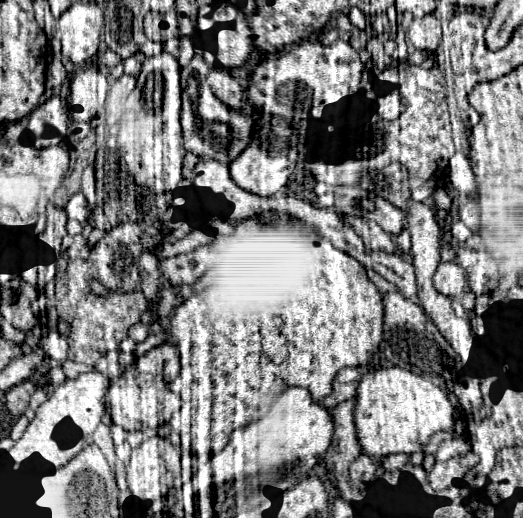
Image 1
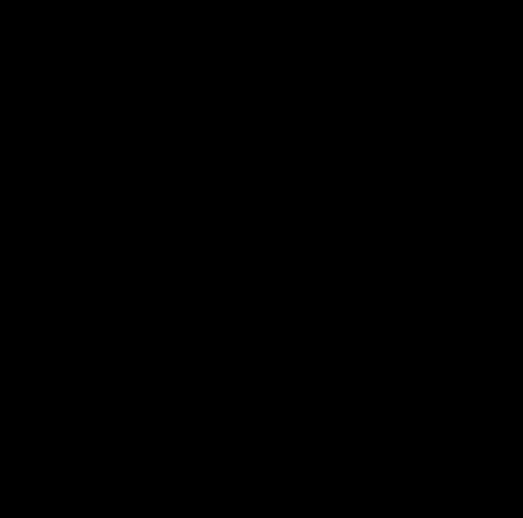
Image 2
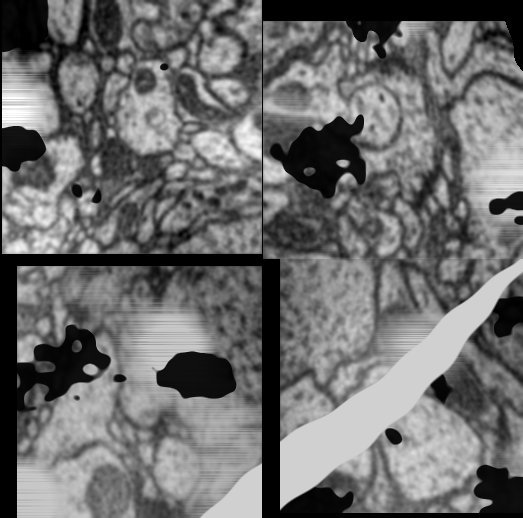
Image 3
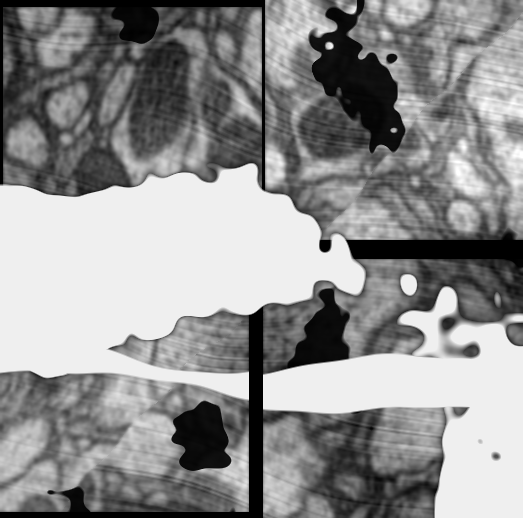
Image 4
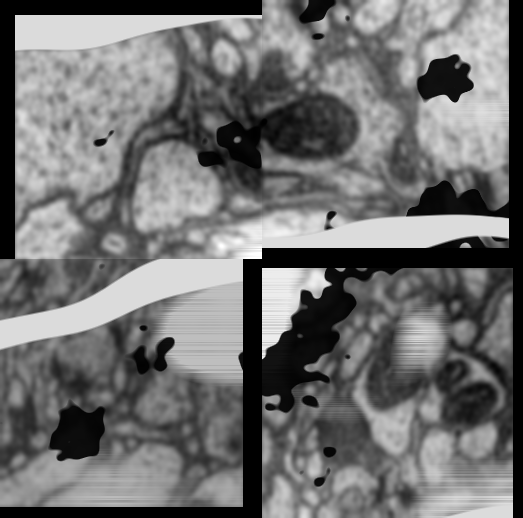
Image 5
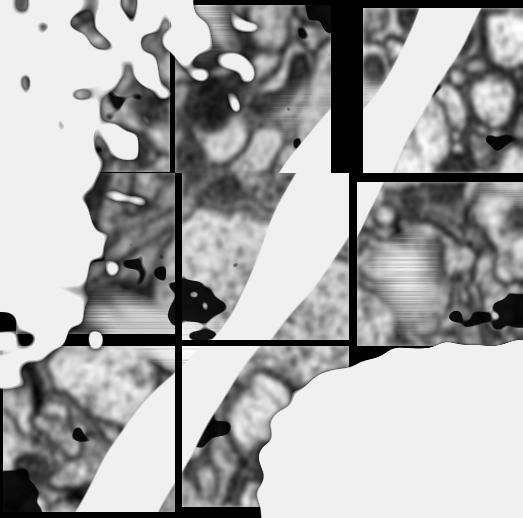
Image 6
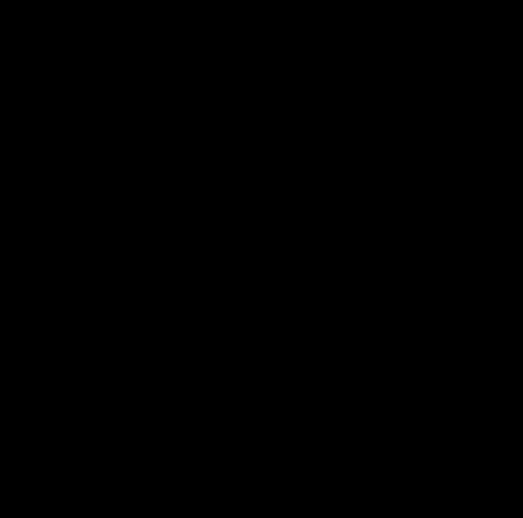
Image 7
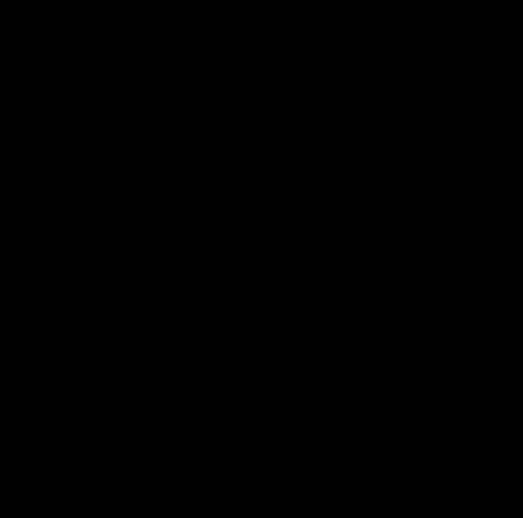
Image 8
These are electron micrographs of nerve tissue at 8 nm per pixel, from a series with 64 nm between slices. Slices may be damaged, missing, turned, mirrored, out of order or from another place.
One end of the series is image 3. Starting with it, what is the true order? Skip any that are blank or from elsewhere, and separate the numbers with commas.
3, 6, 1, 4, 5

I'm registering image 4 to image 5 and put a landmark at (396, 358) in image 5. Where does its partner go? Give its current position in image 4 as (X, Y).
(161, 86)

